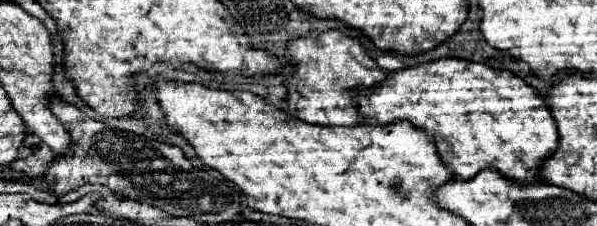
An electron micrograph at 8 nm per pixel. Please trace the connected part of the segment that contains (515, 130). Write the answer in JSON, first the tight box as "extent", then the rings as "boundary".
{"extent":[354,58,558,182],"boundary":[[[440,58],[434,62],[394,70],[374,86],[372,94],[358,94],[354,100],[358,104],[358,114],[364,120],[374,118],[376,124],[408,120],[416,128],[428,132],[434,138],[434,144],[446,168],[462,180],[474,178],[474,174],[482,168],[496,168],[516,182],[536,182],[538,164],[558,148],[556,122],[550,116],[550,110],[544,104],[542,96],[510,70],[494,70],[480,62]]]}

